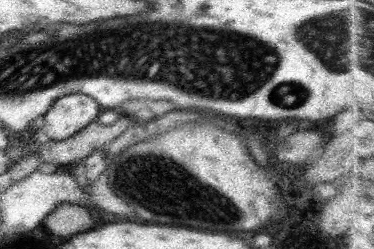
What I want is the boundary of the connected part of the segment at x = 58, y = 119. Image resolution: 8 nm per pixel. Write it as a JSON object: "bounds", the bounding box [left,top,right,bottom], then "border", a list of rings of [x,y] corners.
{"bounds":[43,93,103,140],"border":[[[80,93],[59,98],[43,115],[43,132],[49,139],[65,140],[96,121],[103,107]]]}

